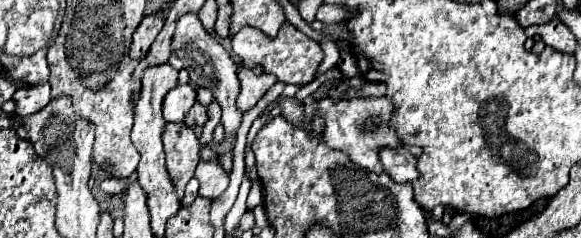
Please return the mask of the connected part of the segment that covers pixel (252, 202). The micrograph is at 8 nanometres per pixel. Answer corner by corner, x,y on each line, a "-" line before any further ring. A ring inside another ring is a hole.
256,179
252,183
252,189
250,189
250,195
248,195
248,209
256,207
256,205
262,205
262,185
260,185
260,179

